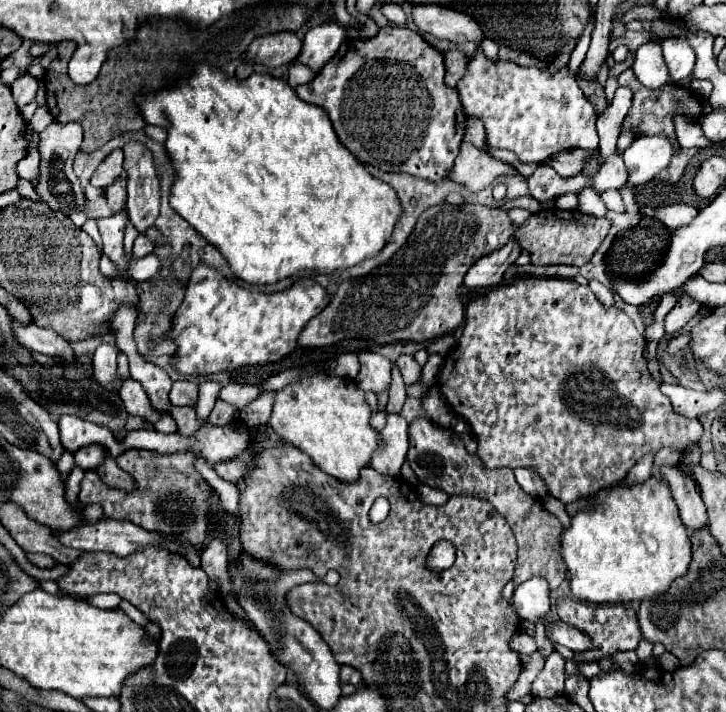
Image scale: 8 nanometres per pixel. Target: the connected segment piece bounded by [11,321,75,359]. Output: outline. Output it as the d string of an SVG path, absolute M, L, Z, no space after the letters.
M13 321L11 329L13 329L15 341L19 341L19 345L23 345L29 351L37 351L53 359L73 359L75 357L69 343L51 329L37 327L35 323L21 325L19 321Z

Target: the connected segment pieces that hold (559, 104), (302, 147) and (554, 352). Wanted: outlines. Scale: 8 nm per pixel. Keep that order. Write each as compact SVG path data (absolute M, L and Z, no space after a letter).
M475 51L469 57L467 71L457 83L459 99L463 105L463 111L469 117L479 117L485 125L487 131L487 141L491 147L501 147L513 151L521 163L531 163L531 161L543 161L551 157L553 153L565 151L565 149L595 149L597 147L597 129L595 121L599 113L593 109L589 99L583 95L579 89L575 75L569 73L567 67L559 69L555 75L549 69L539 69L539 67L521 67L513 61L493 61L487 59L481 51Z
M197 64L188 78L179 80L177 85L167 87L163 91L135 97L135 105L139 107L139 113L143 115L145 123L161 125L167 129L165 151L175 169L175 181L169 193L169 205L223 253L223 257L229 261L233 273L239 279L255 285L267 285L291 277L297 271L333 273L337 269L349 269L367 257L375 257L375 253L379 253L379 249L383 249L383 245L387 243L387 237L391 237L391 229L399 219L399 201L395 201L395 191L387 183L367 173L365 167L351 155L351 151L341 145L325 109L299 99L285 81L259 73L252 73L241 81L235 77L227 77L223 71L215 67Z
M525 277L517 279L509 285L499 285L477 295L465 313L463 335L457 347L445 355L443 369L439 373L439 387L445 395L451 409L465 417L475 433L477 439L477 453L487 467L527 467L537 471L537 475L545 481L549 495L559 499L561 503L575 503L587 495L593 495L601 489L617 485L629 469L635 465L637 459L643 457L645 451L659 451L663 447L671 447L677 451L685 451L689 445L697 443L703 435L703 427L699 419L687 419L673 413L669 397L661 393L659 383L651 377L647 369L647 361L643 357L645 337L639 335L633 321L617 307L603 307L599 299L593 295L589 287L583 287L571 279L547 279L547 277Z

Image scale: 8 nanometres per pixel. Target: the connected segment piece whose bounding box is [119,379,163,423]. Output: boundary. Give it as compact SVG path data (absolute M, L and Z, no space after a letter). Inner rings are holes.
M127 379L127 381L121 381L121 391L119 391L123 403L125 403L125 409L129 411L129 415L139 415L139 417L145 417L149 423L155 423L163 413L155 411L149 403L149 397L147 393L143 391L141 383L137 383L135 379Z

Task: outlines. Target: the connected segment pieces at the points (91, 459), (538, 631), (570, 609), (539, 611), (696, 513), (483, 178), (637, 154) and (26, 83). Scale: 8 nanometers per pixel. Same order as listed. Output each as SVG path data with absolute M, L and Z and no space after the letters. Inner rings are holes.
M95 443L95 445L87 445L83 447L81 451L75 453L75 465L83 471L89 471L89 469L95 469L101 465L103 457L105 457L105 449L101 443Z
M541 621L535 623L535 643L537 643L537 651L541 653L544 659L547 659L553 651L553 643L547 641L547 637L545 637L545 625Z
M565 597L565 599L557 601L557 613L565 623L577 627L581 633L585 633L591 639L591 647L587 651L575 653L576 662L599 663L603 657L611 657L619 651L637 649L637 645L641 641L637 611L631 605L591 605L591 603L583 603L579 599Z
M531 577L529 581L517 585L513 595L513 609L525 621L543 619L551 609L551 589L543 577Z
M661 465L661 475L669 483L673 499L679 507L679 515L689 531L699 529L707 525L707 511L699 495L699 487L695 485L695 479L691 473L687 473L683 467L671 467Z
M461 143L461 151L455 159L449 179L463 185L469 193L479 193L489 187L501 175L517 175L519 171L501 159L491 157L485 149L477 149L473 143Z
M637 137L623 153L623 161L629 169L631 187L649 183L661 169L665 169L675 155L675 147L669 137Z
M23 75L23 77L19 77L19 79L11 85L11 91L13 91L13 97L15 97L17 107L23 109L31 99L35 99L37 81L35 81L31 75Z

